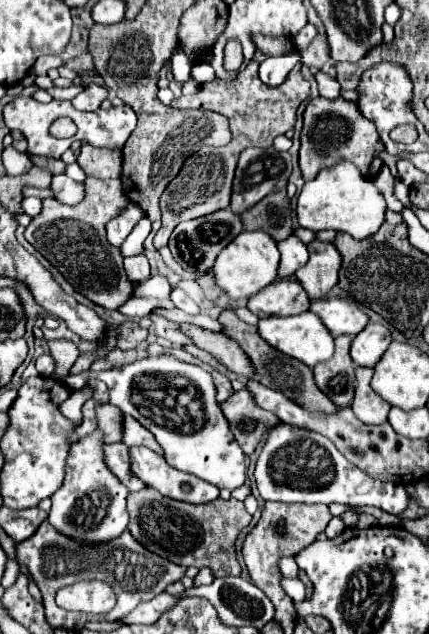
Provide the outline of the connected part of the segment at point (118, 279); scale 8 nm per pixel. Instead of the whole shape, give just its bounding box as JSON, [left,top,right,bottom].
[24,179,138,309]

